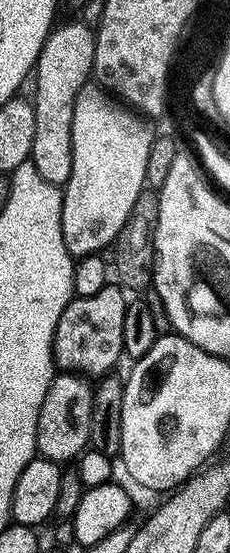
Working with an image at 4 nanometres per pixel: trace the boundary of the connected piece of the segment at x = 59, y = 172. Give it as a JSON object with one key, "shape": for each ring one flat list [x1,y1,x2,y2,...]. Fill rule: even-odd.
{"shape":[[65,23,54,26,49,32,41,55,37,58,35,79,37,75,37,96,32,96,31,102,35,109,35,141,31,161,43,177,43,181,64,188,65,182,71,177,73,164,73,110,75,97,79,89,87,86,93,70,95,31,85,23]]}

